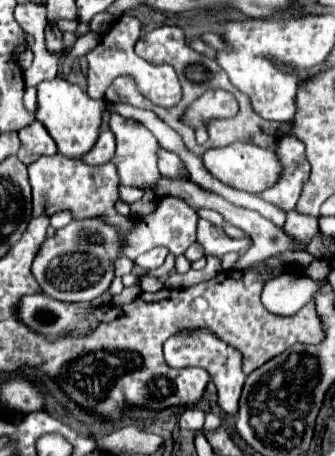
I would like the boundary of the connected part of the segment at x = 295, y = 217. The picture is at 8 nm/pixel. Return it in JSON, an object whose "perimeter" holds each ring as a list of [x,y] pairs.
{"perimeter":[[[292,210],[288,214],[284,228],[286,228],[286,232],[290,232],[290,236],[296,238],[296,244],[301,248],[311,242],[314,232],[318,232],[318,218]]]}

